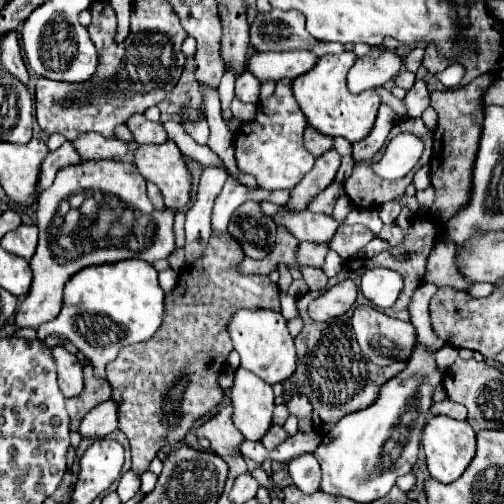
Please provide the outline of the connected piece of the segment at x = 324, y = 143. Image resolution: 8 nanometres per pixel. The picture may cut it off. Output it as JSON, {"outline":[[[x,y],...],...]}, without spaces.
{"outline":[[[306,127],[306,131],[304,131],[304,147],[308,149],[308,153],[312,153],[314,157],[320,157],[328,149],[332,149],[332,145],[334,145],[332,137],[322,135],[312,127]]]}

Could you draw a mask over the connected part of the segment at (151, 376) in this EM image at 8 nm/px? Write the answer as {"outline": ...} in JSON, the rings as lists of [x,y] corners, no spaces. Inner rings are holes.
{"outline":[[[228,233],[218,237],[212,235],[202,259],[194,267],[188,267],[180,275],[174,291],[166,295],[166,317],[160,329],[154,333],[154,337],[150,341],[120,349],[116,361],[106,365],[106,377],[112,385],[112,397],[118,399],[120,403],[118,429],[124,431],[124,435],[130,441],[132,471],[136,475],[142,475],[150,467],[150,461],[170,439],[172,443],[182,441],[192,423],[222,401],[222,389],[218,387],[216,379],[228,353],[232,351],[232,341],[226,331],[226,323],[232,317],[232,313],[240,307],[248,309],[268,307],[280,311],[278,289],[274,287],[272,281],[268,281],[268,277],[240,275],[236,271],[236,265],[242,261],[242,257],[244,253],[240,245]]]}

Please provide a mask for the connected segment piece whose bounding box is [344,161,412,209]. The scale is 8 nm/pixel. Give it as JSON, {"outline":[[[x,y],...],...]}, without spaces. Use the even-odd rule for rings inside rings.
{"outline":[[[356,161],[352,175],[344,181],[346,195],[358,209],[378,209],[386,201],[400,197],[412,183],[412,175],[406,175],[392,183],[376,183],[372,161]]]}

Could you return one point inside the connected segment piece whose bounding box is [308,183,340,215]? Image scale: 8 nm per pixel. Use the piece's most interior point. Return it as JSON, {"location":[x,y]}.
{"location":[324,202]}

